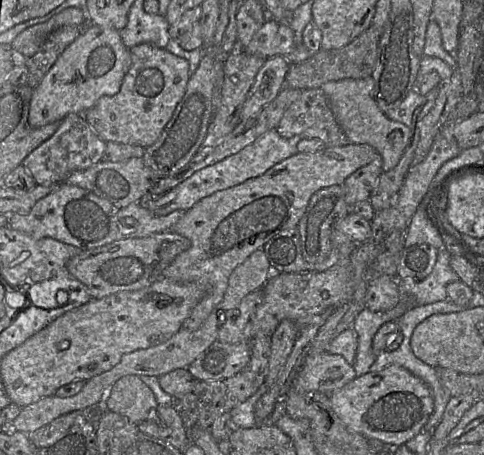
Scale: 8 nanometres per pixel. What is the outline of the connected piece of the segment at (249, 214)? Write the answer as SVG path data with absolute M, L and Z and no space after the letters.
M365 143L326 146L315 152L298 152L264 174L219 190L185 211L174 231L188 238L191 247L178 255L162 272L162 279L202 284L207 295L196 305L183 327L188 330L201 327L222 302L233 271L253 252L264 249L280 231L297 229L311 197L318 190L342 184L348 176L377 156L374 148Z

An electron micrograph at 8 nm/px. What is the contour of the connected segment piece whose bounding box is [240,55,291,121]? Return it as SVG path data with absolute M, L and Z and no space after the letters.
M286 56L266 57L255 81L247 93L240 113L240 121L254 119L259 112L285 87L291 62Z

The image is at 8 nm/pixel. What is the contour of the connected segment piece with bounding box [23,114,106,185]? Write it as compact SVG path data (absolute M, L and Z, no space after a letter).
M69 114L56 132L33 150L24 160L26 171L37 185L59 185L76 170L89 168L104 160L106 141L88 123L84 114Z

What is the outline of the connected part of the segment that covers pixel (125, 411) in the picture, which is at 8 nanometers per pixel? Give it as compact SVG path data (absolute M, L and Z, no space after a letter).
M127 375L113 386L107 400L107 410L141 424L152 417L159 403L153 390L140 376Z

